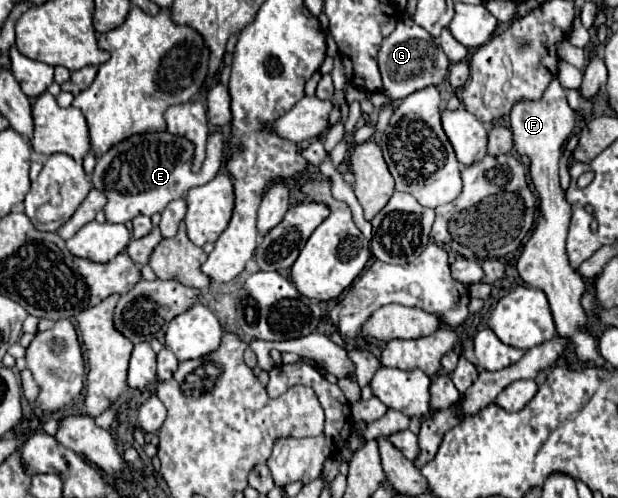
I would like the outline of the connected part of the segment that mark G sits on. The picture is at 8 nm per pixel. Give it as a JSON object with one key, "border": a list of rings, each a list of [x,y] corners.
{"border":[[[403,16],[397,22],[397,28],[381,42],[377,64],[383,76],[383,94],[391,100],[403,100],[425,86],[439,86],[449,72],[449,60],[445,52],[433,42],[433,36],[419,28],[409,16]]]}

